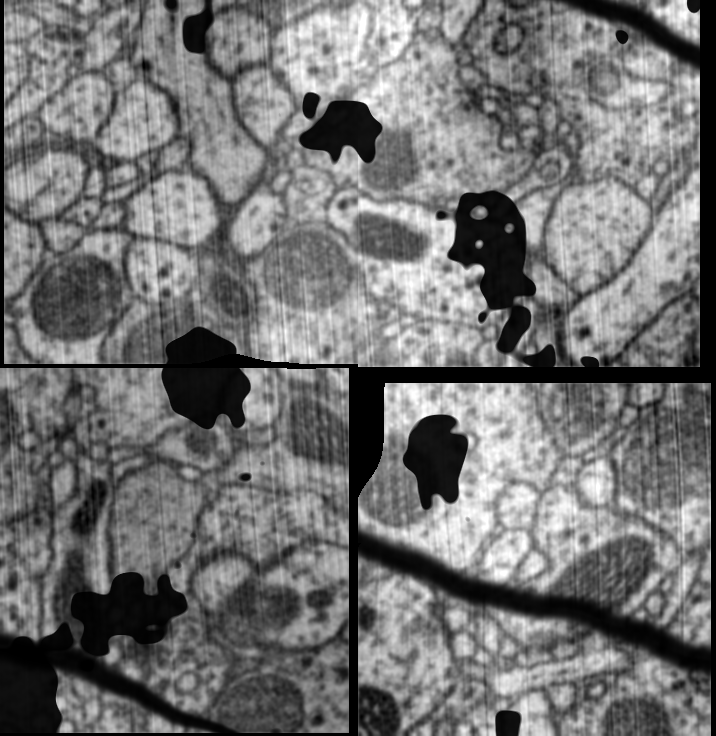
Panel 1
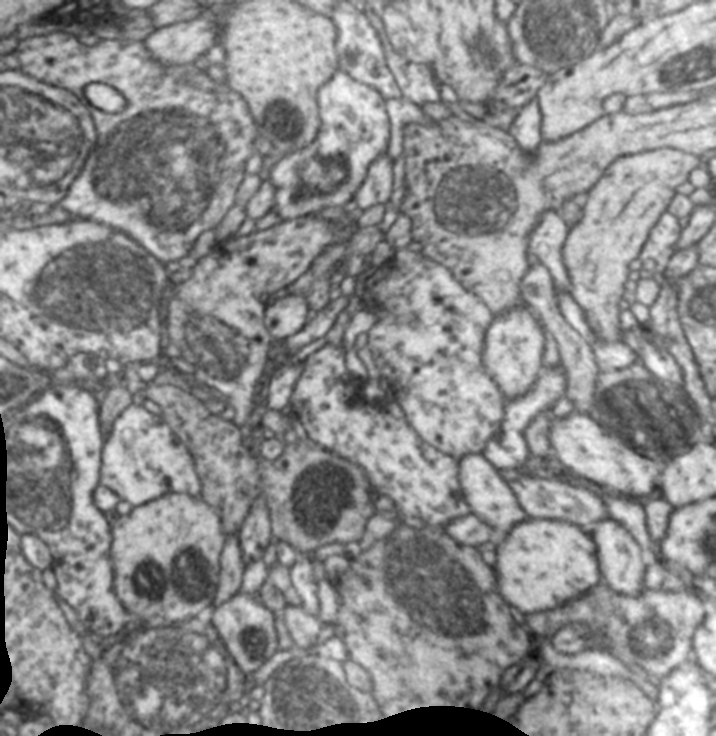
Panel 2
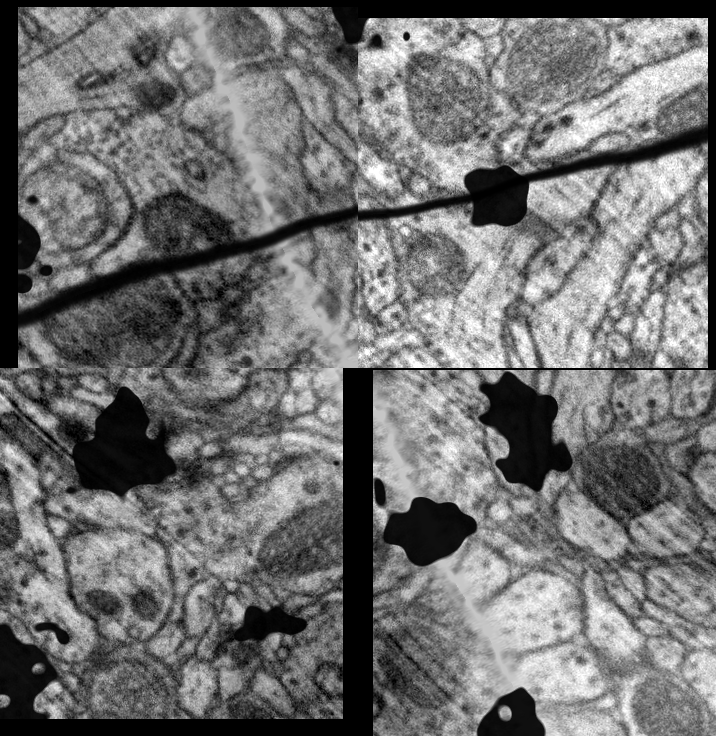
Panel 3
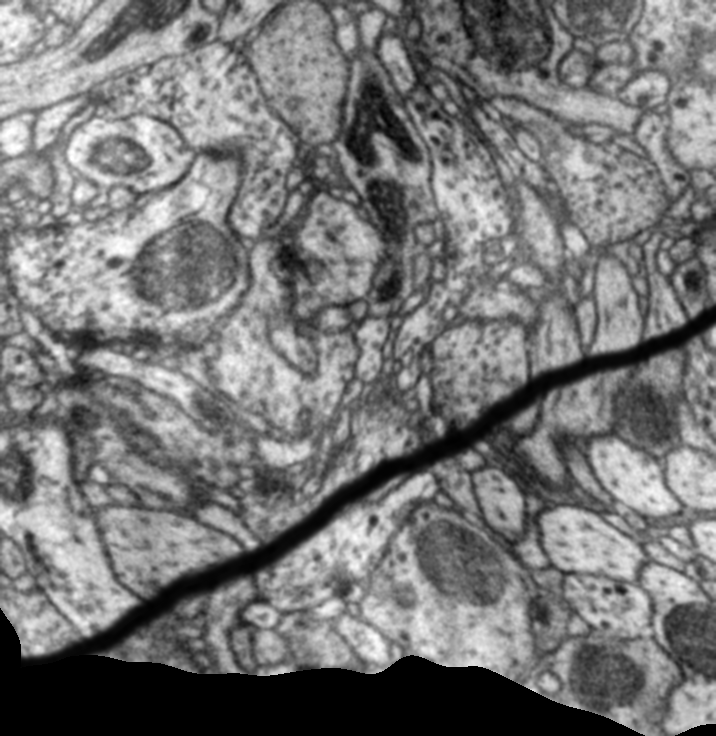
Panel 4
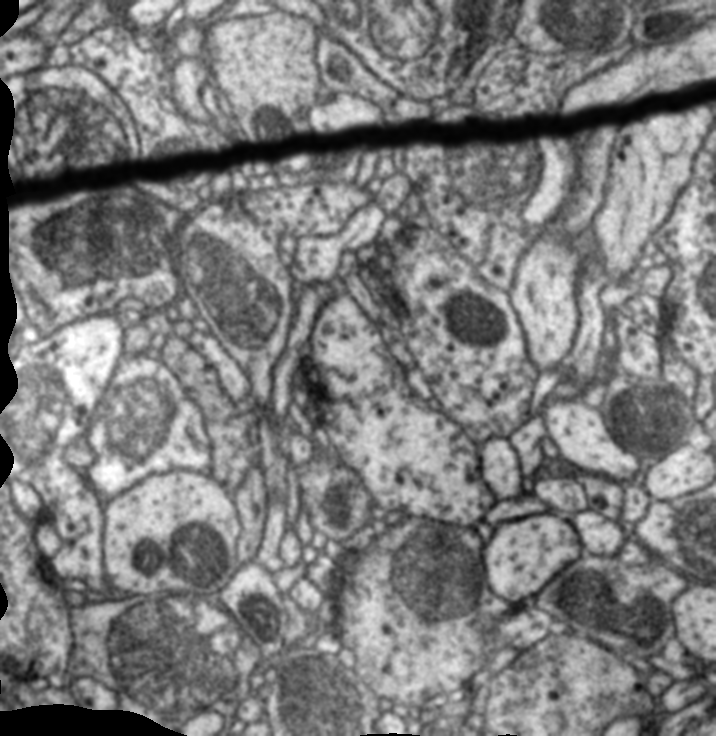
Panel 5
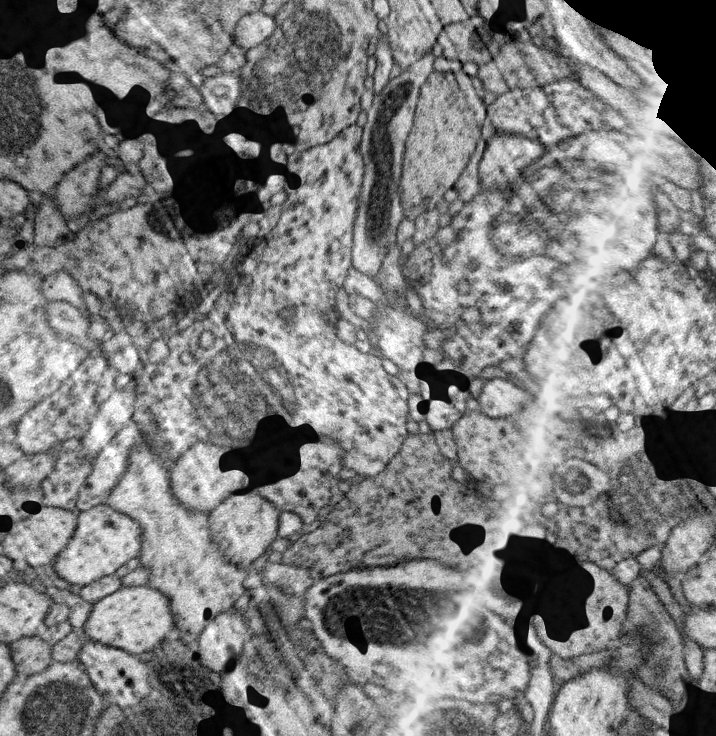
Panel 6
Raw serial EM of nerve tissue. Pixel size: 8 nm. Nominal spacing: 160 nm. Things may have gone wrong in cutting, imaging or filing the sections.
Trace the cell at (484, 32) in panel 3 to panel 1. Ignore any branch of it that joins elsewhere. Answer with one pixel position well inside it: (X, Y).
(646, 390)

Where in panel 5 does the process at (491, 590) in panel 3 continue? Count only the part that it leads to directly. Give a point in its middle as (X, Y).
(499, 466)

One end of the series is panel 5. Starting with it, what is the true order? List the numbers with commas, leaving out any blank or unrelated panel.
5, 2, 3, 4, 1, 6

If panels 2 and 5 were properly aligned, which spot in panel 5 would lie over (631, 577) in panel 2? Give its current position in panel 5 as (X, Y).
(622, 559)

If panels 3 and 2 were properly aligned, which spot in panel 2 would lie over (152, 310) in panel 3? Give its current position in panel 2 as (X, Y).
(142, 278)

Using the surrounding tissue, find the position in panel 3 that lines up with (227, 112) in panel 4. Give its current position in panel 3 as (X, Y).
(203, 191)

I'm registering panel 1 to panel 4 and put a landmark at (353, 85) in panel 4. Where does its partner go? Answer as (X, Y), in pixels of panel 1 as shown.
(100, 539)

